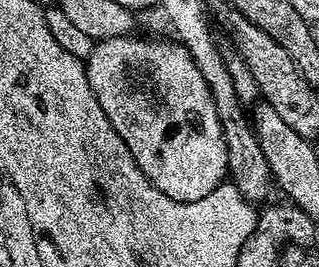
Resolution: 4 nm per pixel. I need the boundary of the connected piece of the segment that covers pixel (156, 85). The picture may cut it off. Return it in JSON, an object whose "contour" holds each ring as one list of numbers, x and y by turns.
{"contour":[[123,37,97,40,90,56,85,59,86,76,100,101,100,109,112,121,112,129,120,133,124,145,132,153,136,165,172,201,200,201,212,193,227,178,227,149,224,133,216,117,212,93,188,49,177,41,166,39,134,39]]}

